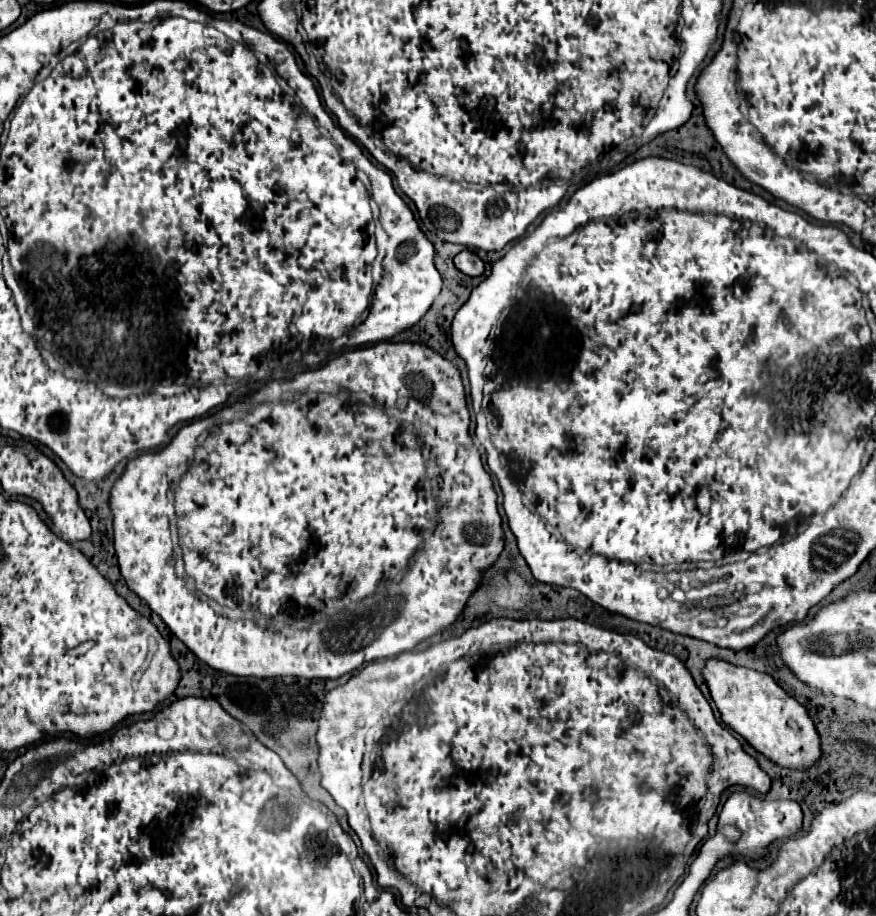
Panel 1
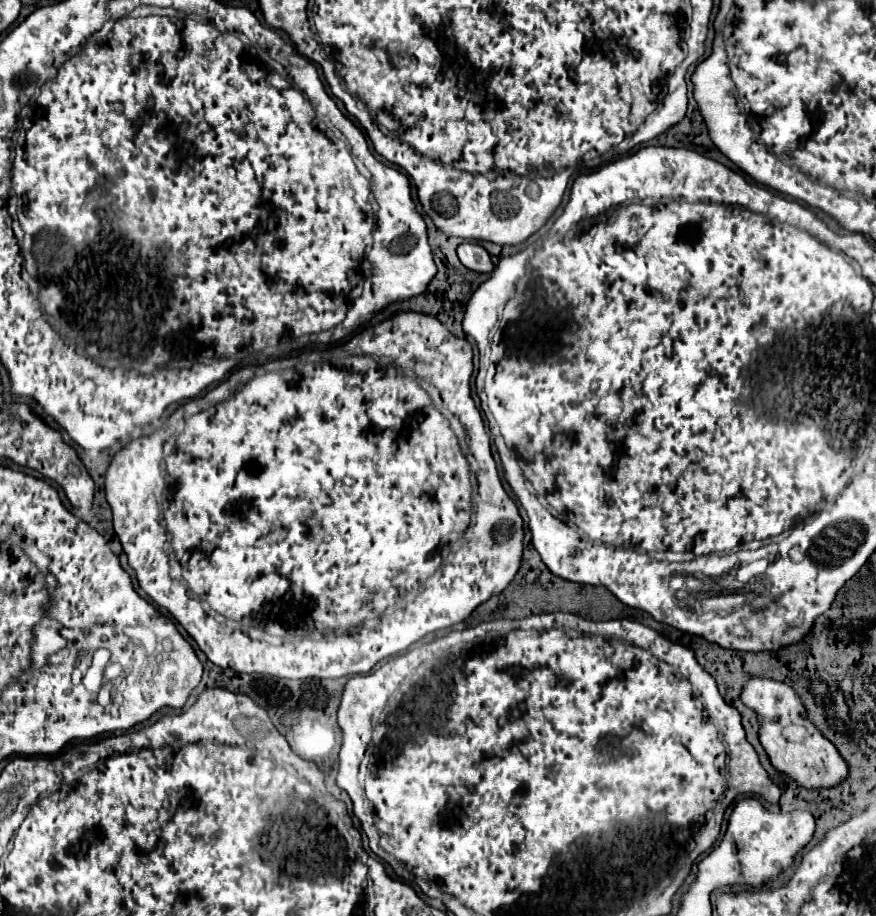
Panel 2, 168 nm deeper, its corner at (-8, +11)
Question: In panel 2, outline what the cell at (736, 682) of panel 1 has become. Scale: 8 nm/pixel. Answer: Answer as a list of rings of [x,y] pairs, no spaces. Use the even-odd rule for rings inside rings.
[[[752,677],[752,681],[748,681],[748,685],[744,687],[740,699],[746,707],[754,709],[760,715],[760,743],[766,749],[770,763],[776,771],[788,775],[806,789],[830,789],[848,779],[848,763],[840,757],[838,749],[828,739],[824,739],[824,735],[804,717],[804,705],[800,697],[786,683],[778,683],[772,679],[768,681],[764,677]],[[792,727],[806,729],[804,743],[792,743],[782,735],[784,729]]]

